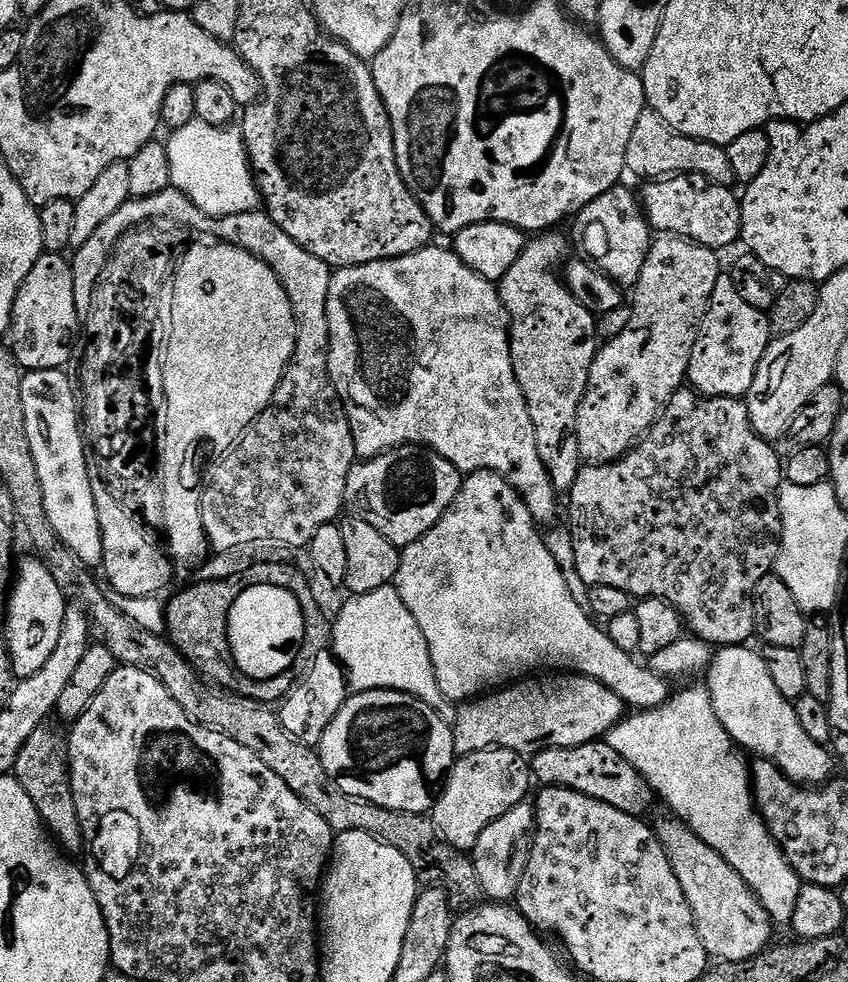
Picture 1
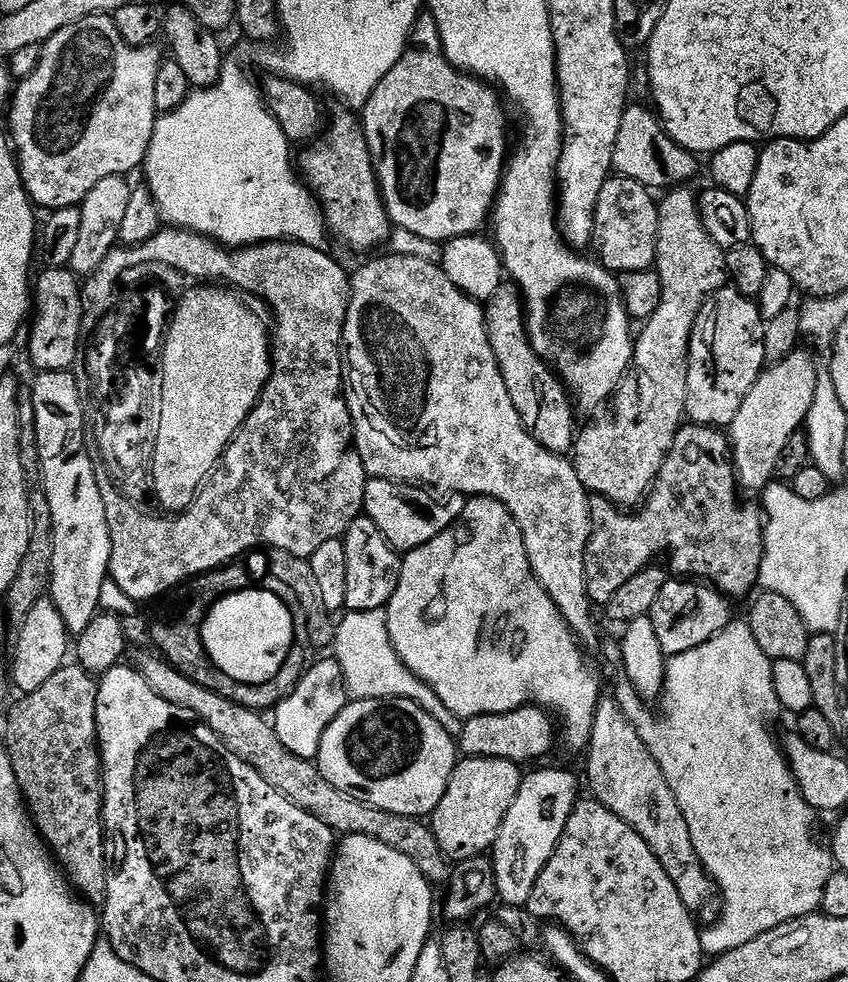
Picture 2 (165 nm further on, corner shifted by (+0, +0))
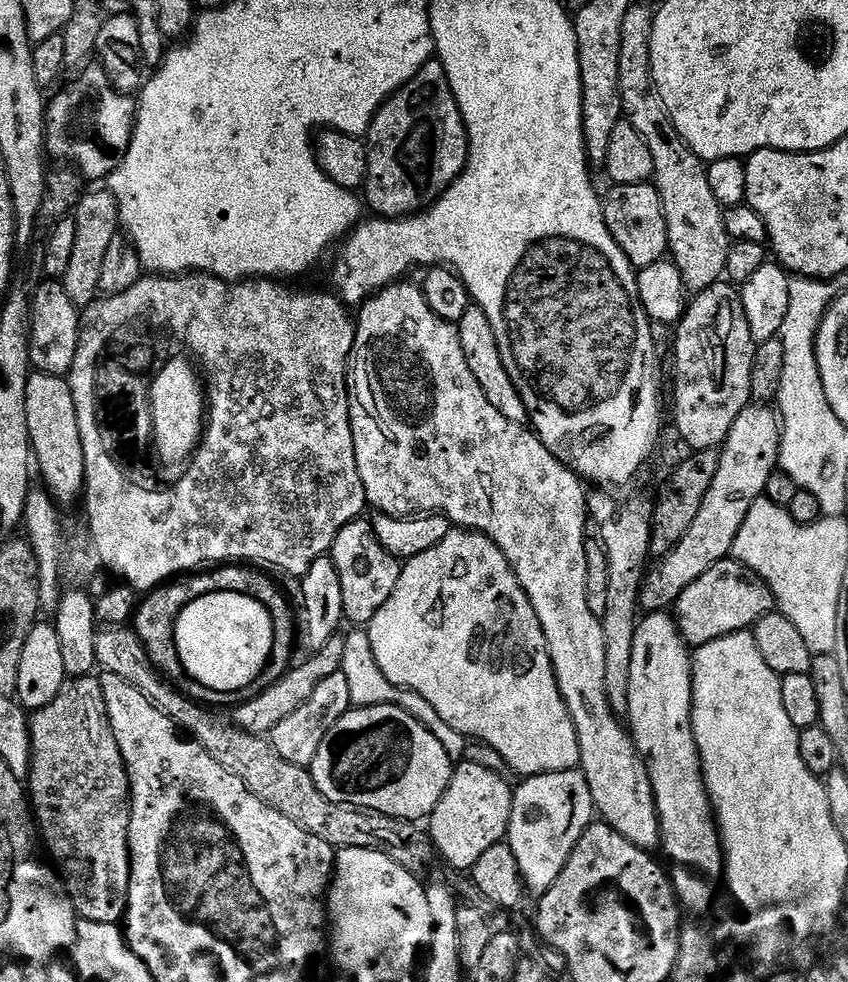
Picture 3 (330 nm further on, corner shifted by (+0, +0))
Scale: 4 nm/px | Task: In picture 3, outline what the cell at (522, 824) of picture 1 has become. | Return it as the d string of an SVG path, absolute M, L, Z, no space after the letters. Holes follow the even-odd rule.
M579 770L530 776L521 784L524 785L515 789L512 798L512 813L508 823L506 842L510 846L514 858L518 858L518 870L524 879L525 889L531 895L533 892L533 897L539 898L548 893L550 886L554 886L554 882L564 869L578 838L588 829L588 825L593 823L592 795L583 772Z

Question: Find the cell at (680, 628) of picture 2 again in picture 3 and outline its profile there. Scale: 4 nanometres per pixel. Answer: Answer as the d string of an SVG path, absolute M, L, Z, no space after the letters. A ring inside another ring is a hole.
M729 558L710 566L698 582L682 590L674 605L674 619L684 643L699 646L714 642L714 638L751 629L761 616L770 614L775 608L776 600L766 581L739 560Z

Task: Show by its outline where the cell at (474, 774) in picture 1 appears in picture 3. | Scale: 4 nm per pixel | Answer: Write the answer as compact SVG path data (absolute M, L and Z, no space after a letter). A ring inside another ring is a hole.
M457 763L438 806L434 806L426 824L439 859L444 859L452 868L471 870L474 862L478 862L490 846L507 837L513 795L513 785L508 785L494 769L484 764Z

